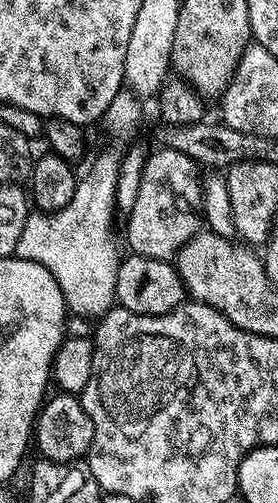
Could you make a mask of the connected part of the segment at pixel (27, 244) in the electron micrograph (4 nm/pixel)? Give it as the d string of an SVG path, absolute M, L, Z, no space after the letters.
M117 152L103 153L95 166L75 183L73 199L56 213L32 212L21 231L21 259L43 257L45 268L57 279L68 310L79 317L98 319L112 308L121 252L115 246L115 196L121 157Z

